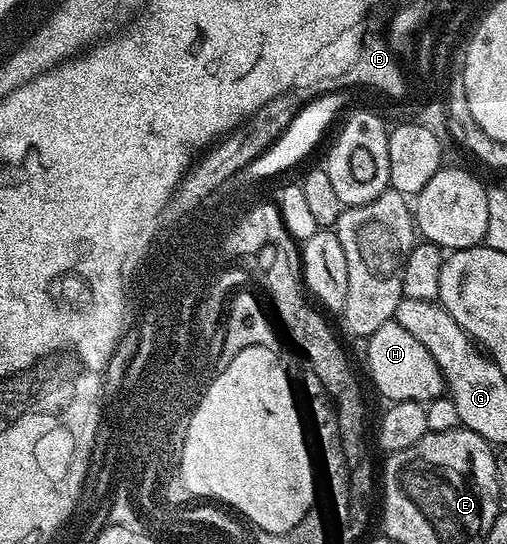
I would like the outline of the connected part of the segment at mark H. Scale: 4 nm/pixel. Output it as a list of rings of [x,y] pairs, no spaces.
[[[394,322],[381,326],[366,341],[367,368],[371,371],[371,380],[375,388],[384,396],[384,401],[418,400],[430,402],[438,396],[444,395],[445,381],[433,354],[409,334],[409,330],[401,330],[401,326]]]

